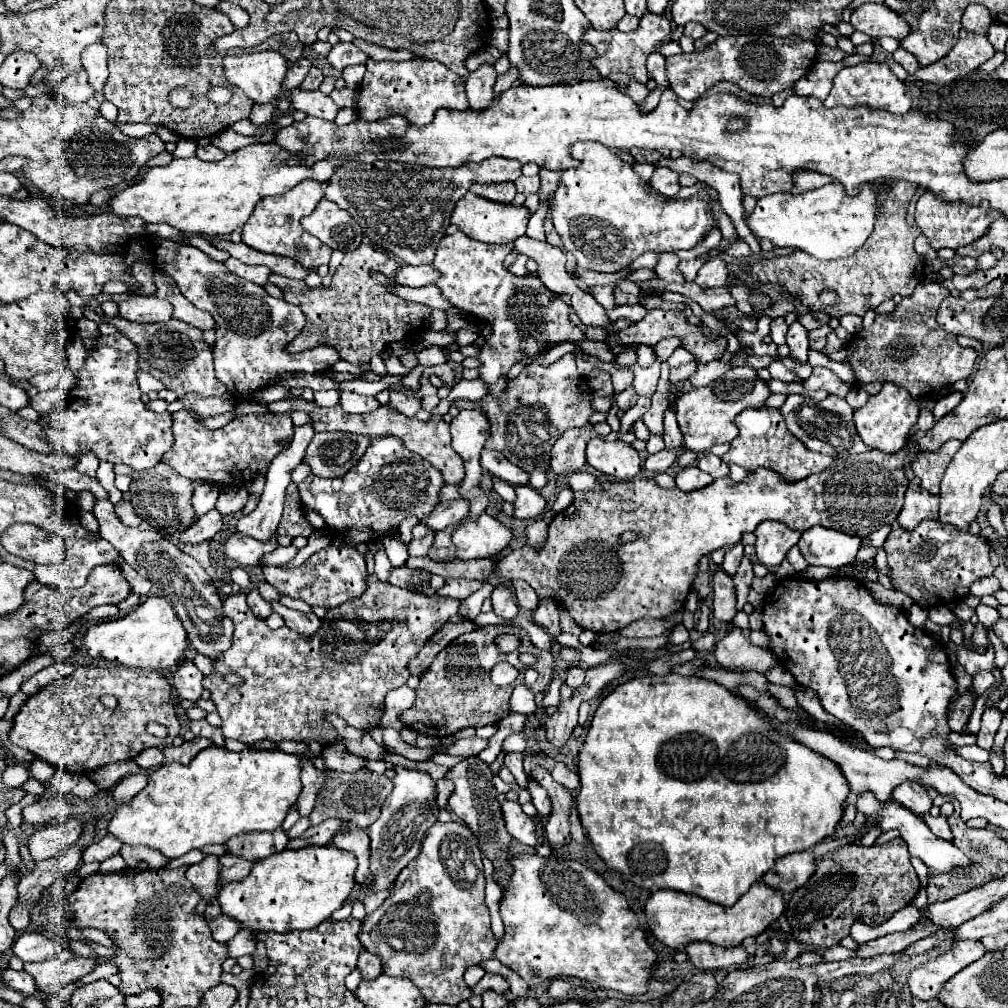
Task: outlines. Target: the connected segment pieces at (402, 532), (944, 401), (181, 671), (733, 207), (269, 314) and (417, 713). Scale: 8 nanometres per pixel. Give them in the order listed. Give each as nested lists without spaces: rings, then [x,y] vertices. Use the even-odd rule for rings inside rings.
[[[409,517],[409,519],[401,521],[401,525],[399,525],[399,539],[403,541],[405,547],[409,547],[409,543],[411,543],[411,527],[415,525],[415,521],[419,521],[419,519],[417,517]]]
[[[947,393],[947,395],[939,397],[939,399],[935,401],[935,407],[933,407],[935,419],[941,419],[941,417],[945,417],[949,411],[953,411],[953,409],[961,403],[961,399],[963,399],[963,393]]]
[[[185,661],[177,667],[173,675],[173,687],[181,699],[191,699],[197,701],[203,691],[203,673],[195,667],[193,661]]]
[[[663,157],[655,165],[669,167],[677,173],[691,173],[705,185],[713,187],[719,193],[719,203],[723,211],[731,217],[737,234],[745,239],[755,255],[760,256],[762,251],[760,244],[743,220],[743,193],[741,193],[741,179],[737,177],[737,173],[727,173],[723,169],[717,169],[715,165],[709,165],[707,161],[693,161],[689,157],[679,157],[675,161]]]
[[[147,233],[147,237],[155,241],[153,253],[157,269],[169,273],[179,291],[197,309],[209,311],[213,315],[217,333],[213,349],[213,359],[217,361],[215,371],[233,399],[249,399],[255,391],[267,387],[273,379],[285,373],[317,373],[331,369],[331,365],[339,359],[339,353],[331,347],[315,347],[297,355],[289,355],[285,345],[293,341],[303,327],[303,311],[297,305],[275,299],[261,285],[253,285],[253,281],[245,281],[229,273],[223,263],[213,261],[193,245],[179,245],[171,239],[161,239],[159,235],[151,233]],[[239,355],[251,359],[239,359]],[[239,361],[247,361],[247,369],[239,365]]]
[[[487,625],[487,627],[477,627],[475,631],[463,633],[461,637],[457,637],[457,641],[449,643],[431,663],[431,667],[421,675],[419,687],[415,689],[417,699],[413,703],[413,707],[409,711],[405,711],[401,715],[401,719],[405,721],[407,727],[423,733],[423,735],[431,735],[431,737],[447,737],[457,733],[463,727],[483,727],[483,725],[495,725],[499,723],[503,717],[509,715],[509,697],[513,693],[513,687],[517,683],[523,683],[523,675],[529,669],[527,665],[523,665],[519,661],[521,653],[533,653],[533,657],[537,659],[537,685],[535,685],[535,693],[543,691],[549,683],[551,683],[551,673],[553,673],[553,651],[551,649],[537,649],[531,641],[527,631],[509,625]],[[501,633],[513,633],[521,639],[521,651],[519,653],[511,653],[511,655],[501,655],[495,647],[495,637]],[[499,661],[509,661],[513,667],[519,669],[519,677],[515,681],[515,685],[507,685],[507,687],[497,687],[489,681],[489,673],[493,669],[493,665],[497,665]]]

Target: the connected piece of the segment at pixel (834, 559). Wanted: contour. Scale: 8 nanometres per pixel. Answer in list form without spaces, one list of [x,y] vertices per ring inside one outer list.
[[[811,527],[803,531],[797,547],[801,549],[809,565],[825,565],[839,569],[847,563],[853,563],[853,557],[859,551],[859,543],[861,537],[825,527]]]

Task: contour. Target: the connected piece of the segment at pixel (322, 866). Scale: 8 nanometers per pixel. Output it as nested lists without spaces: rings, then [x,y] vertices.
[[[333,845],[303,847],[297,851],[285,849],[273,857],[257,861],[245,879],[223,885],[219,891],[221,913],[255,933],[313,929],[347,901],[355,887],[355,869],[355,855],[335,849]]]

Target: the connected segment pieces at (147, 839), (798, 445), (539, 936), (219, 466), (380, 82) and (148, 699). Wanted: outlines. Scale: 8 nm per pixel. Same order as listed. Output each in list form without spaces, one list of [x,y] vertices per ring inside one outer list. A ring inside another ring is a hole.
[[[207,747],[201,751],[189,765],[169,763],[149,771],[149,783],[143,791],[139,791],[131,801],[119,803],[107,831],[127,845],[145,845],[157,849],[167,859],[177,859],[193,849],[201,849],[211,843],[197,841],[213,841],[225,843],[241,833],[251,831],[275,831],[285,819],[289,807],[297,801],[301,793],[299,781],[299,755],[289,755],[283,751],[253,751],[245,749],[241,753],[233,753],[225,747]]]
[[[773,407],[745,409],[735,419],[735,423],[739,427],[739,435],[733,439],[731,449],[721,457],[725,463],[737,463],[737,465],[745,467],[747,471],[757,469],[757,467],[769,467],[769,469],[777,471],[781,477],[785,477],[787,481],[799,481],[807,475],[821,473],[823,469],[827,469],[833,463],[833,457],[813,453],[799,439],[795,439],[787,431],[779,409],[773,409]]]
[[[519,853],[509,859],[509,865],[513,867],[513,873],[509,875],[509,883],[499,903],[505,935],[495,949],[495,957],[503,965],[519,973],[531,989],[547,979],[577,977],[625,995],[641,995],[647,991],[655,951],[647,943],[635,913],[629,909],[629,903],[621,893],[613,891],[603,877],[573,859]]]
[[[183,409],[183,411],[173,413],[173,437],[175,437],[175,441],[173,441],[171,449],[165,453],[163,463],[171,465],[179,475],[183,475],[191,481],[201,479],[201,481],[207,481],[207,483],[221,483],[221,485],[229,485],[229,487],[241,487],[247,481],[251,481],[257,473],[267,471],[273,457],[279,451],[283,451],[279,441],[293,437],[293,423],[291,423],[291,413],[245,415],[245,417],[237,417],[237,419],[229,421],[225,427],[221,427],[217,431],[209,431],[195,419],[193,411]]]
[[[413,59],[413,61],[373,61],[365,63],[367,71],[359,85],[359,101],[357,113],[365,121],[377,121],[399,113],[407,117],[411,125],[427,125],[433,121],[437,109],[457,109],[461,111],[467,107],[465,99],[465,81],[463,77],[449,71],[445,65],[427,59]]]
[[[109,665],[109,667],[77,667],[71,675],[49,683],[37,695],[29,697],[23,703],[21,711],[15,715],[9,737],[15,745],[31,751],[33,755],[41,757],[43,761],[51,763],[57,769],[65,769],[71,773],[93,773],[103,765],[133,759],[147,747],[159,747],[159,749],[169,747],[173,739],[179,735],[179,731],[181,725],[175,715],[175,705],[171,703],[171,685],[163,675],[149,669],[125,669],[125,667]],[[101,695],[115,695],[119,699],[119,707],[115,711],[105,709],[99,703]],[[149,721],[157,721],[165,725],[169,729],[169,735],[165,739],[149,735],[145,731],[145,725]]]

